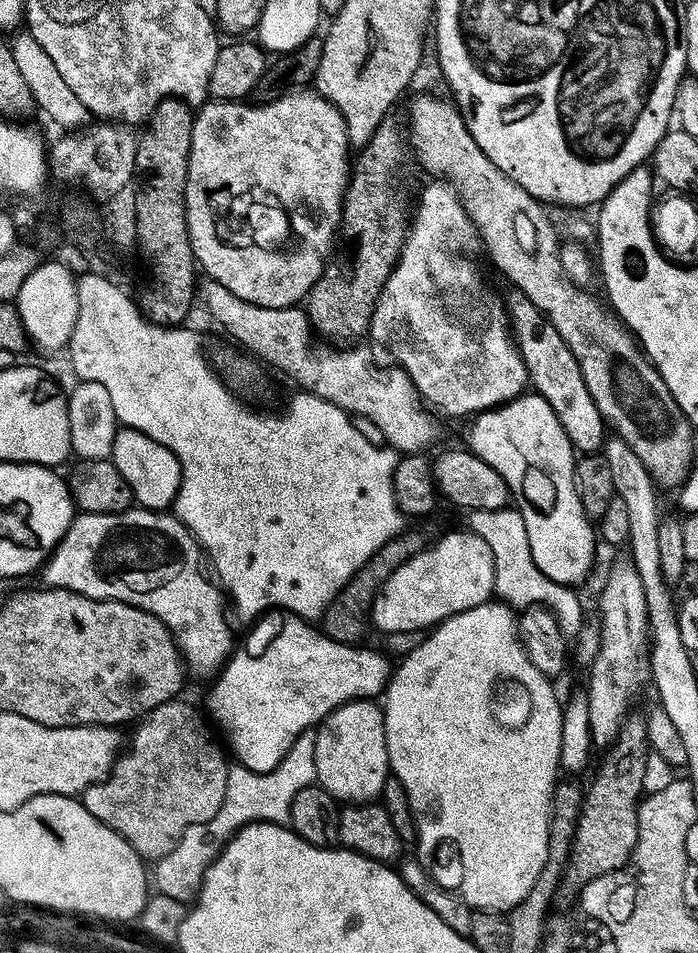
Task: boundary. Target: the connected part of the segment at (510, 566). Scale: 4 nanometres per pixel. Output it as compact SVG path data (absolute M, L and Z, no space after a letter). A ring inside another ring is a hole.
M509 506L485 512L468 512L466 518L470 531L478 534L492 551L496 567L495 595L516 610L523 610L532 605L545 606L556 616L557 624L564 635L575 638L586 620L584 608L576 597L577 589L551 581L535 566L533 555L530 554L529 539L526 538L522 512Z

